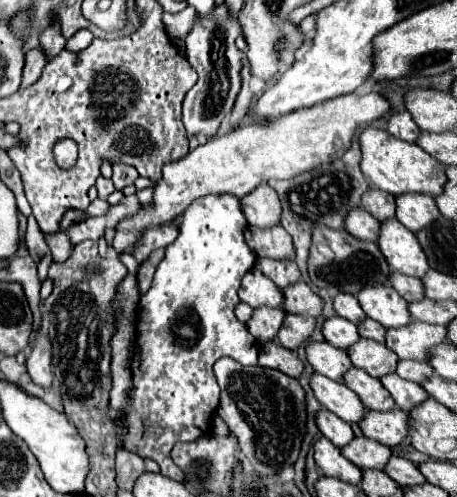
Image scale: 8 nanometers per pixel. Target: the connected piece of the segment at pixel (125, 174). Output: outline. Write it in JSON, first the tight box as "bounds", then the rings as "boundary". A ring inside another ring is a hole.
{"bounds":[112,163,138,189],"boundary":[[[114,163],[114,165],[112,165],[112,169],[114,169],[112,181],[114,181],[116,189],[122,189],[122,187],[126,187],[126,185],[132,185],[132,183],[138,179],[138,171],[134,171],[134,167]]]}

